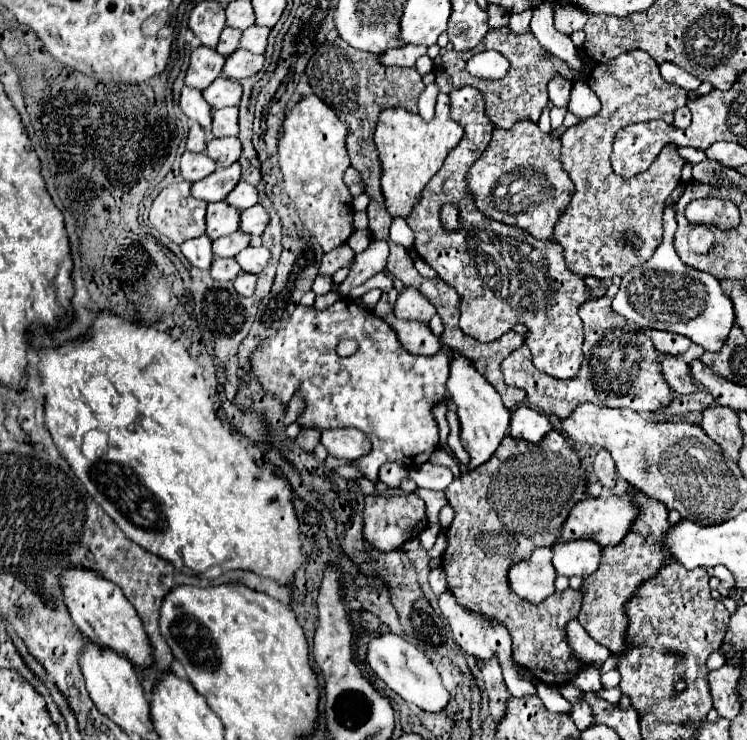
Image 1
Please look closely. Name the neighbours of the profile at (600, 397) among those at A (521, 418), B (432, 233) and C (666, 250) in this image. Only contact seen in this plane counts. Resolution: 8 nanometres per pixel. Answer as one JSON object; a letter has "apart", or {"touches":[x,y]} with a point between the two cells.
{"A":{"touches":[536,409]},"B":{"touches":[581,346]},"C":{"touches":[623,316]}}

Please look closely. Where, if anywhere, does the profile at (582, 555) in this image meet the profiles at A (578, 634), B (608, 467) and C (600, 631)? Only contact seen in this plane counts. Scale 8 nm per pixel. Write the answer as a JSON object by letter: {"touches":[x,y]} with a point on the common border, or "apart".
{"A":"apart","B":"apart","C":{"touches":[598,564]}}

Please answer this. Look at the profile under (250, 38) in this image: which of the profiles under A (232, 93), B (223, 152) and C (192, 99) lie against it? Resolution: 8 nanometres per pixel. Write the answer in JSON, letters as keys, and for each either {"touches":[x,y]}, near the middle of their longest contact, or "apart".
{"A":"apart","B":"apart","C":"apart"}

